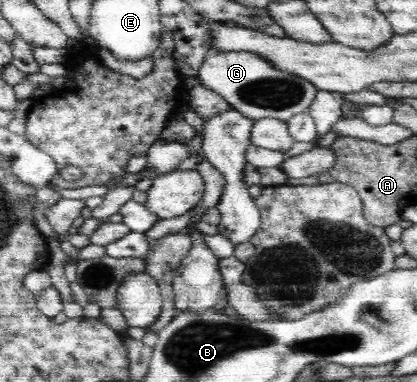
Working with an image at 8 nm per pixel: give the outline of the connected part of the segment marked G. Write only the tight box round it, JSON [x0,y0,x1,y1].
[198,49,318,122]

